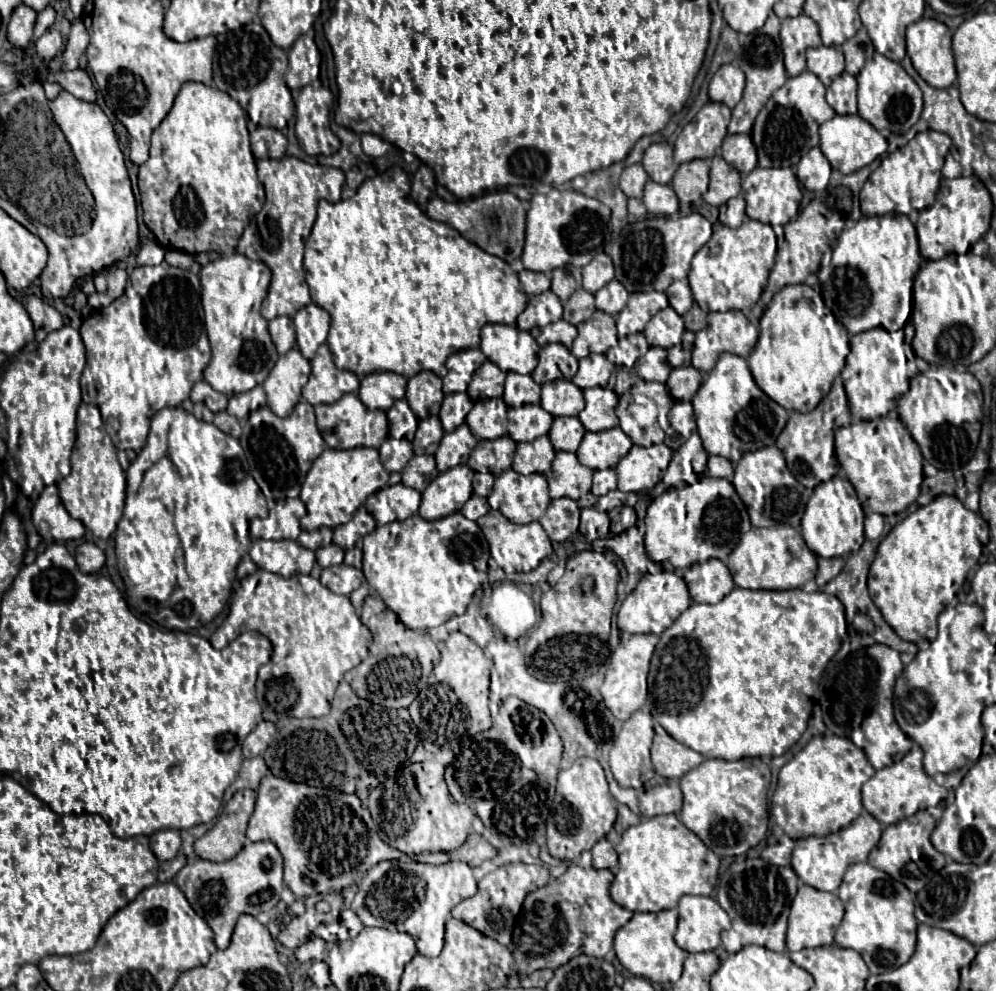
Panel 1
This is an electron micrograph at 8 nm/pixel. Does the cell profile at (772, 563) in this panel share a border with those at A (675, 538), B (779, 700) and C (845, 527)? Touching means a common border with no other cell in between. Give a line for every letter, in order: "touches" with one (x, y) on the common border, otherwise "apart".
A: touches (736, 544)
B: touches (768, 589)
C: touches (806, 544)

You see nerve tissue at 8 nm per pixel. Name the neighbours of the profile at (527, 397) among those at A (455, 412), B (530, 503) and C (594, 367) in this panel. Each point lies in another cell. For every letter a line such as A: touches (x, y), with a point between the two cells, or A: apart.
A: apart
B: apart
C: apart

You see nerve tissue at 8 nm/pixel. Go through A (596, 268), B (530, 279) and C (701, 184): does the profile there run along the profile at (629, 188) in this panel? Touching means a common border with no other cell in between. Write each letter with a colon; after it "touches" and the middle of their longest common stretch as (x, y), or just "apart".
A: apart
B: apart
C: apart

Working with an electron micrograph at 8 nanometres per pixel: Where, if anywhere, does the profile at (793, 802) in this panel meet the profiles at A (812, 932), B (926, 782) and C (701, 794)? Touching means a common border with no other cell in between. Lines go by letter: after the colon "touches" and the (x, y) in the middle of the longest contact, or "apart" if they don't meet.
A: apart
B: touches (861, 789)
C: touches (768, 811)

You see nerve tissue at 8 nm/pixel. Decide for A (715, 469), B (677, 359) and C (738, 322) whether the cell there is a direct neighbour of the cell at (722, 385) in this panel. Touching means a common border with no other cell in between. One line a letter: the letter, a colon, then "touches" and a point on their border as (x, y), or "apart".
A: touches (722, 456)
B: apart
C: touches (720, 356)

